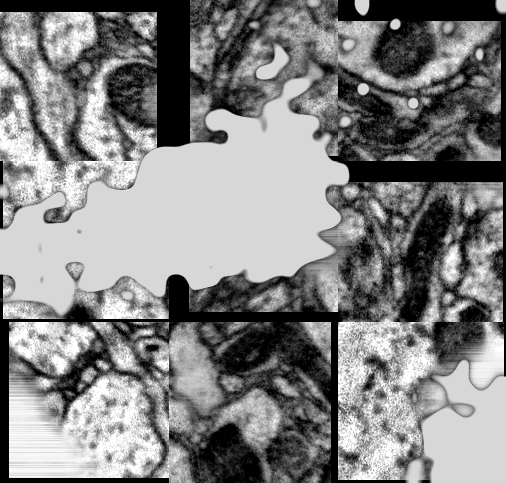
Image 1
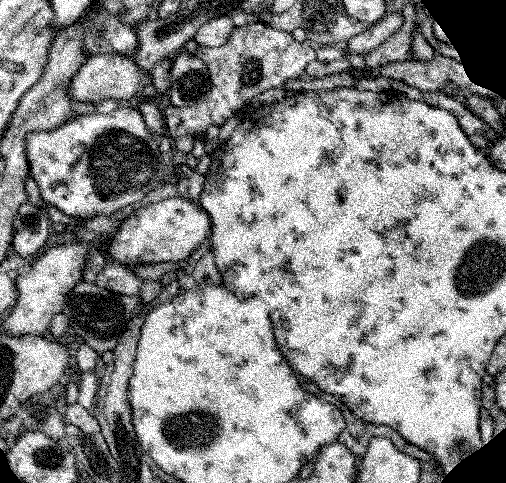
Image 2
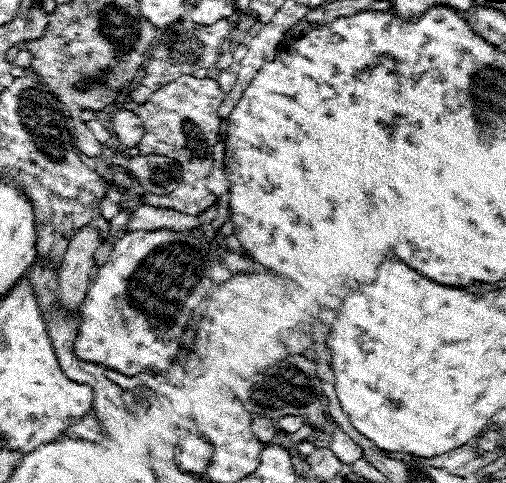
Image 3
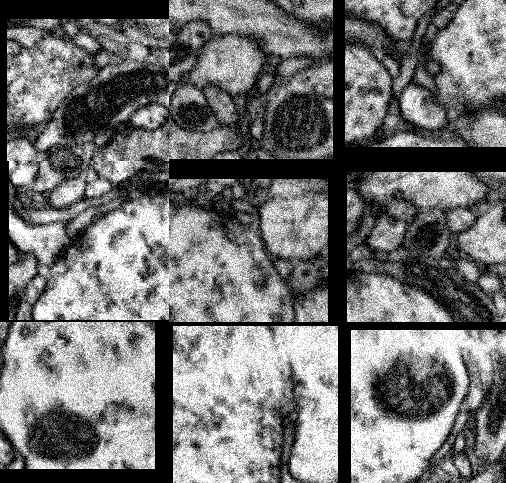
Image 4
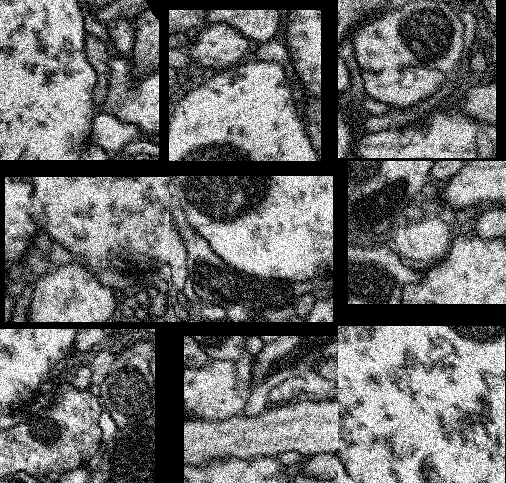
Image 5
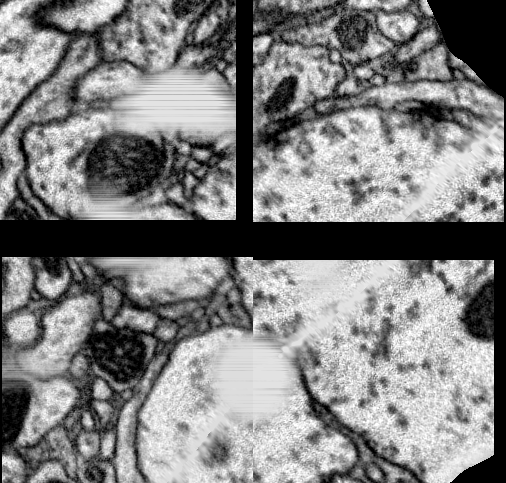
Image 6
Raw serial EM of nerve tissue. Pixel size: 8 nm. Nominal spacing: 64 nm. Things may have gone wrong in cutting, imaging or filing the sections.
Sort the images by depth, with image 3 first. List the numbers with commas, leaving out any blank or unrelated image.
3, 6, 2, 1, 4, 5

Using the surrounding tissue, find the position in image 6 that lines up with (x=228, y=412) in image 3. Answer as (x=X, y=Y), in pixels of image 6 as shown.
(x=72, y=332)

